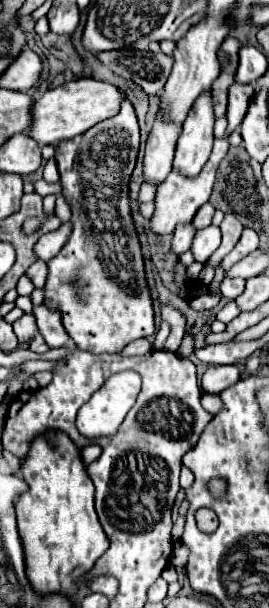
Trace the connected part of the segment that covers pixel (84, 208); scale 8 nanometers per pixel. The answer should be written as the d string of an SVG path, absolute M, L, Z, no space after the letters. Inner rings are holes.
M123 100L121 112L117 116L95 124L91 130L75 136L73 140L59 142L55 150L63 196L73 212L73 230L61 252L47 262L49 276L45 282L45 304L51 310L61 312L63 326L67 328L67 334L73 338L73 342L81 350L93 354L115 354L121 352L129 342L155 334L153 300L145 278L145 260L141 254L141 242L129 206L129 178L135 168L137 152L139 126L129 100ZM69 268L73 268L75 272L69 274Z

